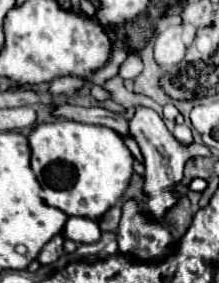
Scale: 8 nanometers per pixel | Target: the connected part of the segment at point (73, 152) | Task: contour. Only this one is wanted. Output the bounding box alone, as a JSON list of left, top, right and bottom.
[28,120,134,220]

